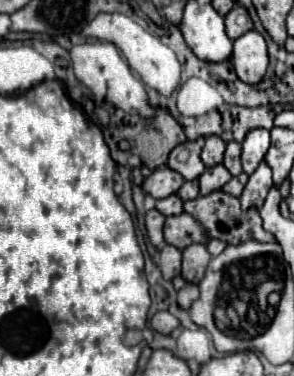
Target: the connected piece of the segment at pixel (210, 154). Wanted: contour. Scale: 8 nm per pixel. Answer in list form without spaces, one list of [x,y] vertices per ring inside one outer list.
[[[216,135],[206,137],[204,147],[202,147],[202,163],[206,167],[214,167],[214,165],[222,163],[224,149],[226,149],[226,143],[222,139],[216,139]]]

